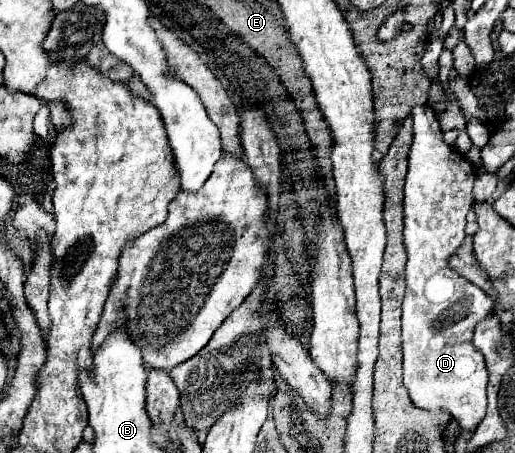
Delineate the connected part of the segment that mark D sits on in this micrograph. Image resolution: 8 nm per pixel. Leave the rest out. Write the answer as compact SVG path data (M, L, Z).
M415 106L411 110L411 116L413 116L413 144L411 144L411 152L409 152L409 172L407 172L407 180L405 180L405 202L403 202L403 208L405 208L405 230L403 230L403 236L405 236L405 248L407 248L407 268L405 268L405 278L407 278L407 290L405 290L405 298L403 298L403 382L405 382L405 388L409 390L409 396L411 396L411 402L417 406L417 408L423 408L423 410L445 410L449 412L461 428L465 430L475 430L481 420L485 418L485 410L487 410L487 366L485 366L485 360L483 356L479 354L479 350L473 346L471 338L473 338L473 328L477 326L479 320L487 318L491 308L493 308L493 300L475 284L471 284L469 280L465 280L463 276L459 276L455 270L449 268L449 258L455 254L455 250L461 246L463 238L465 238L465 214L471 210L471 206L475 204L473 200L473 182L477 178L477 168L465 160L453 146L447 146L443 142L443 132L441 132L441 126L439 126L439 118L437 114L431 110L431 106Z

